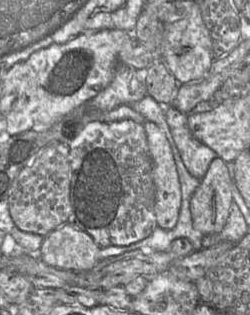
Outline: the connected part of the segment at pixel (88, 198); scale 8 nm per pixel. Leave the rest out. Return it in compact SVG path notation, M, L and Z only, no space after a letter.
M132 120L91 122L69 145L70 204L68 223L89 234L100 247L139 242L158 227L153 161L145 127Z

